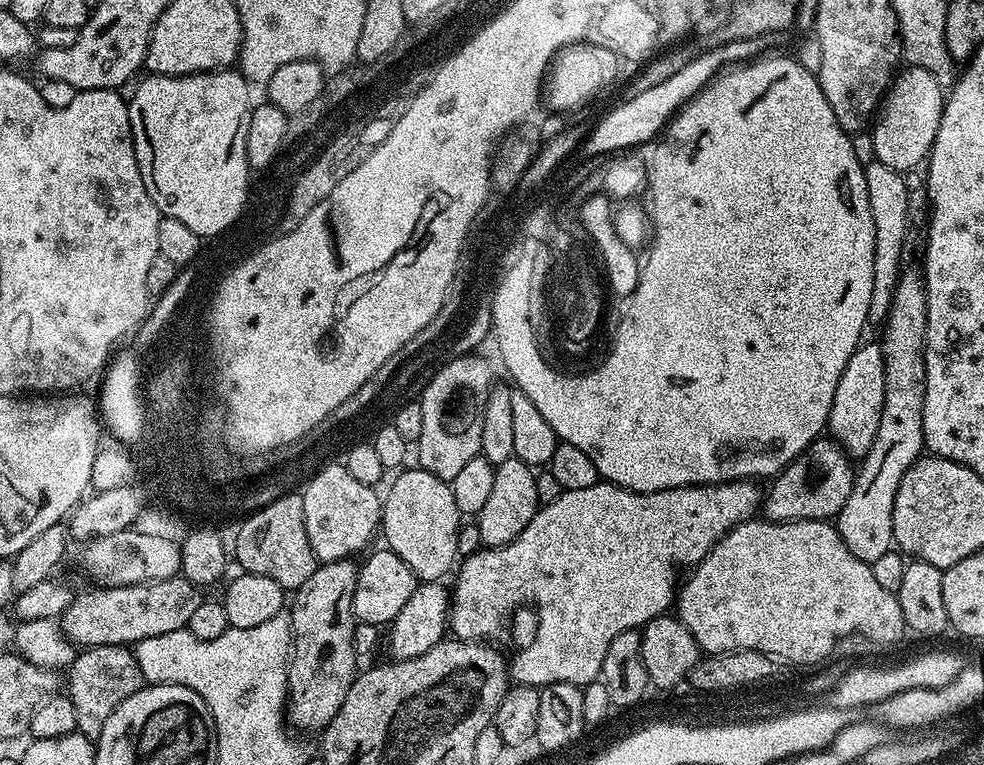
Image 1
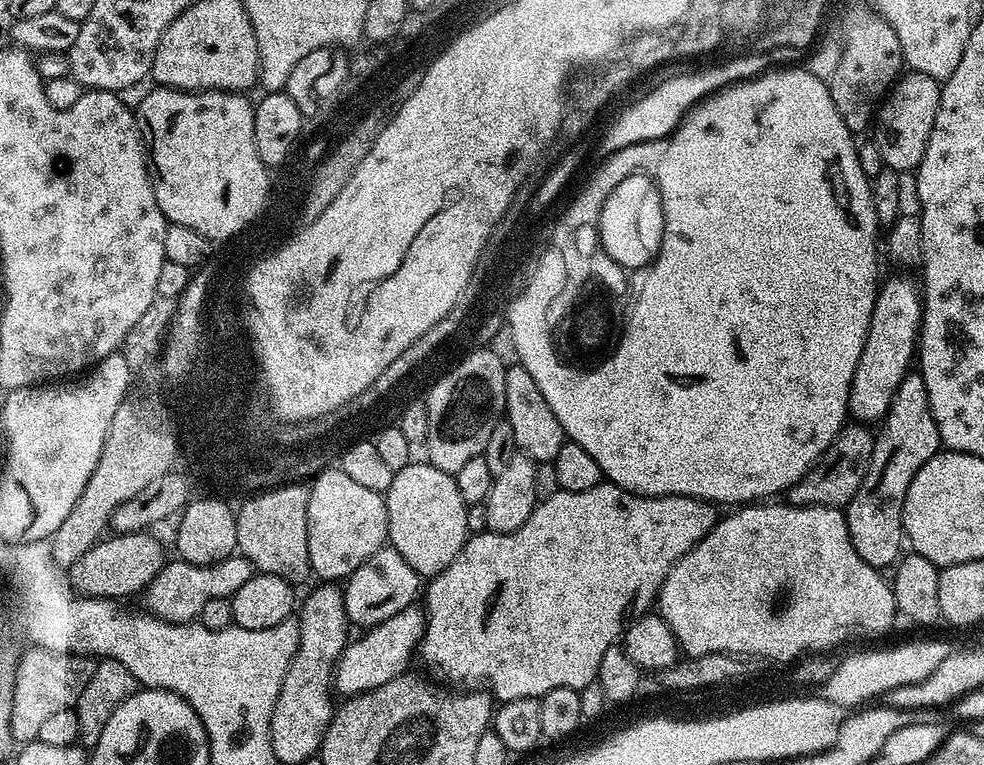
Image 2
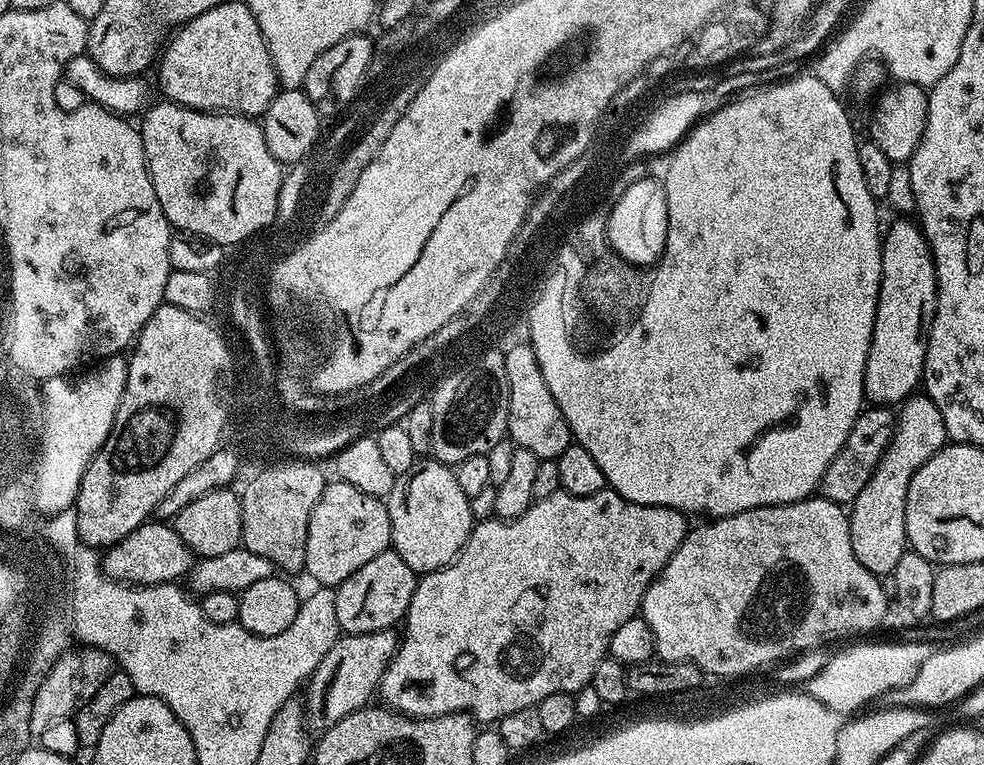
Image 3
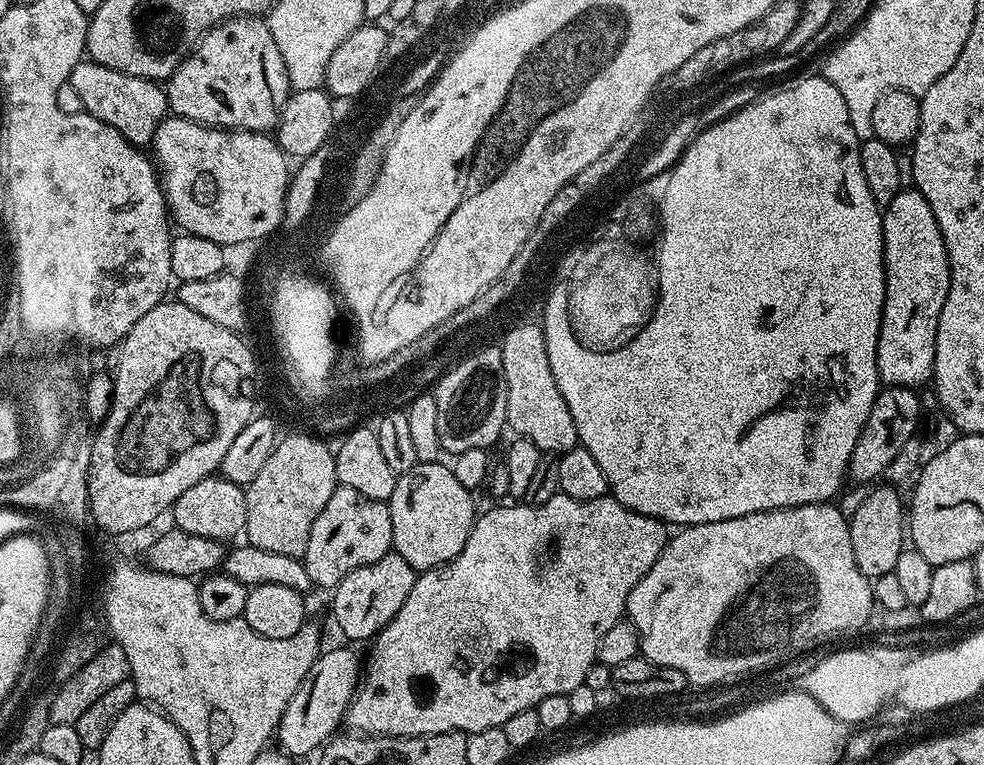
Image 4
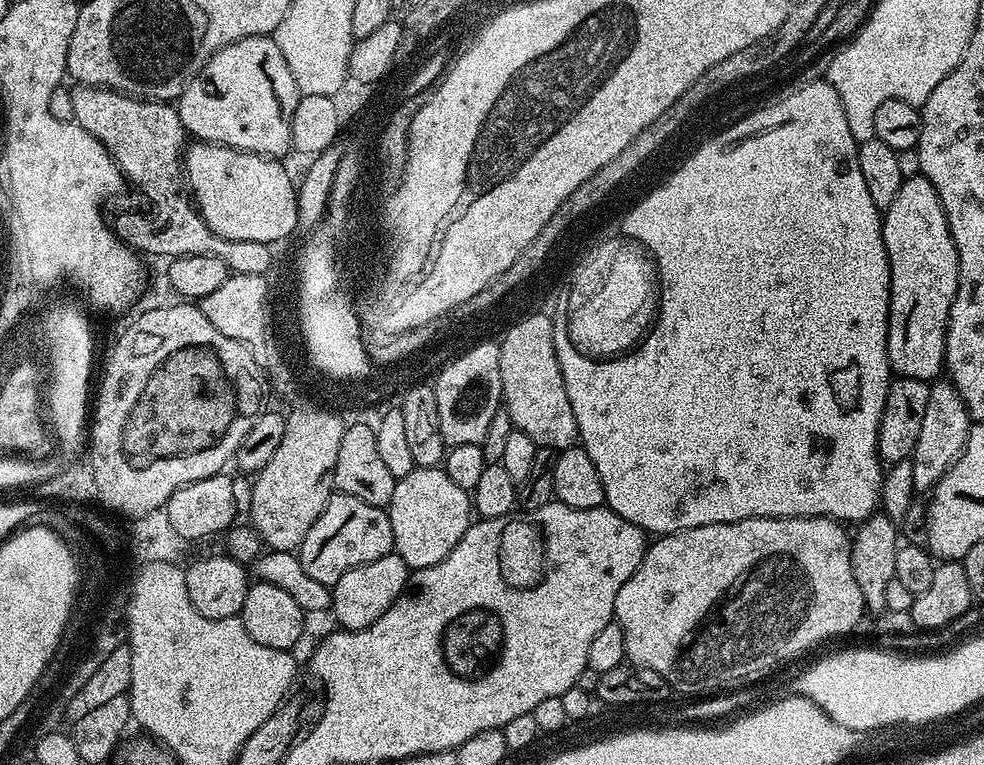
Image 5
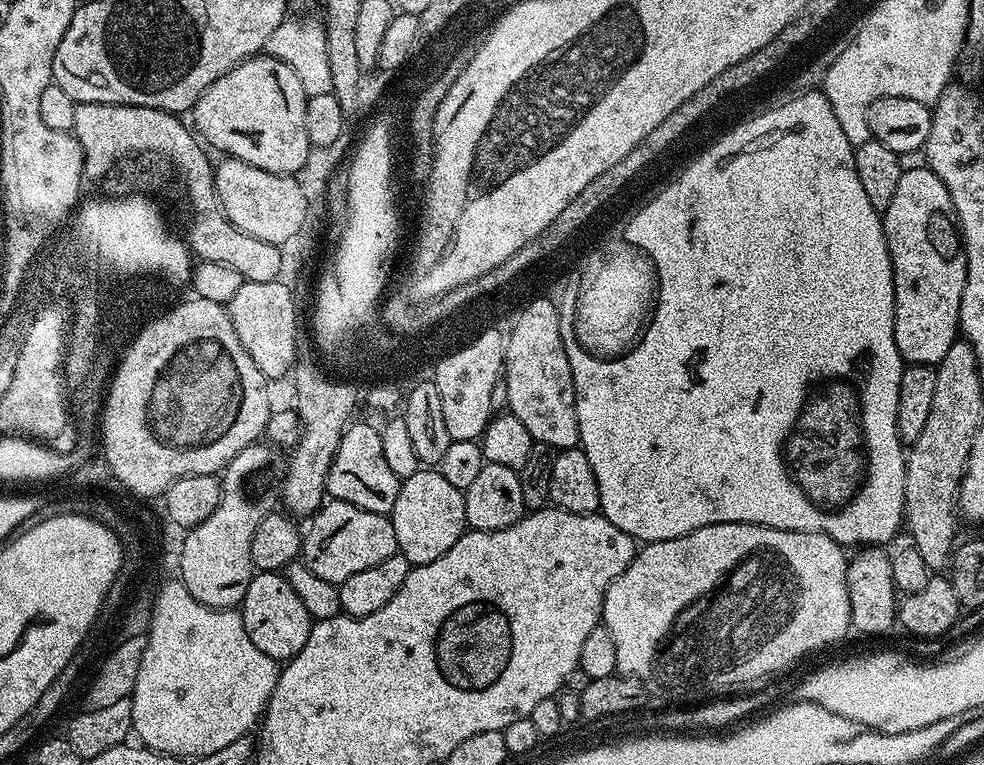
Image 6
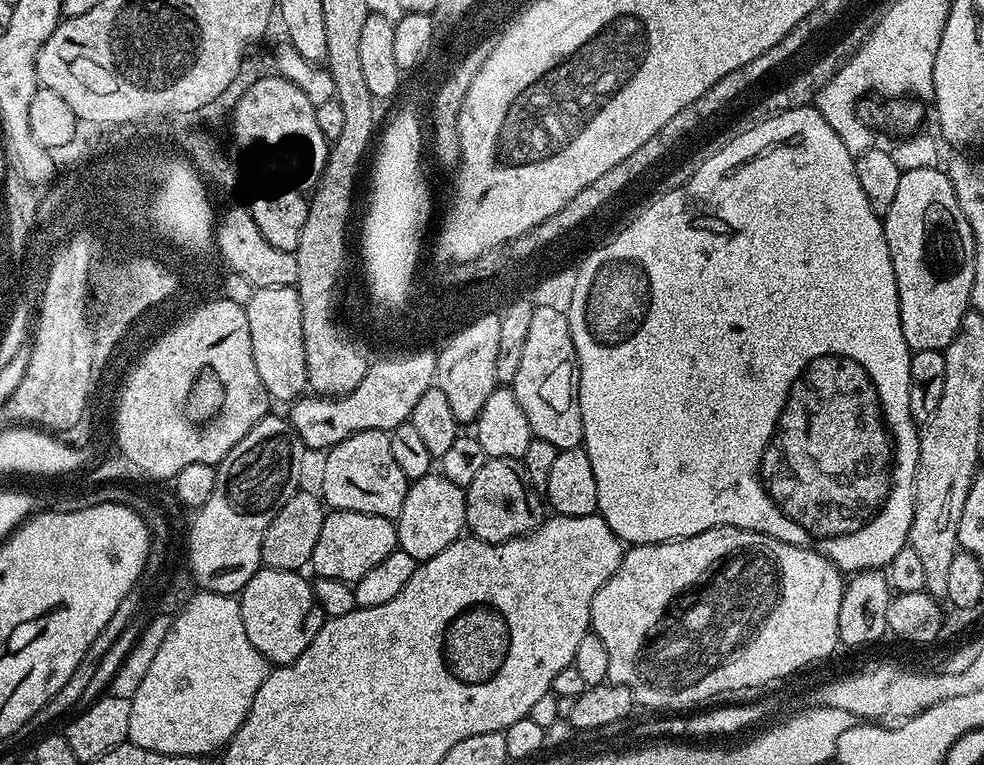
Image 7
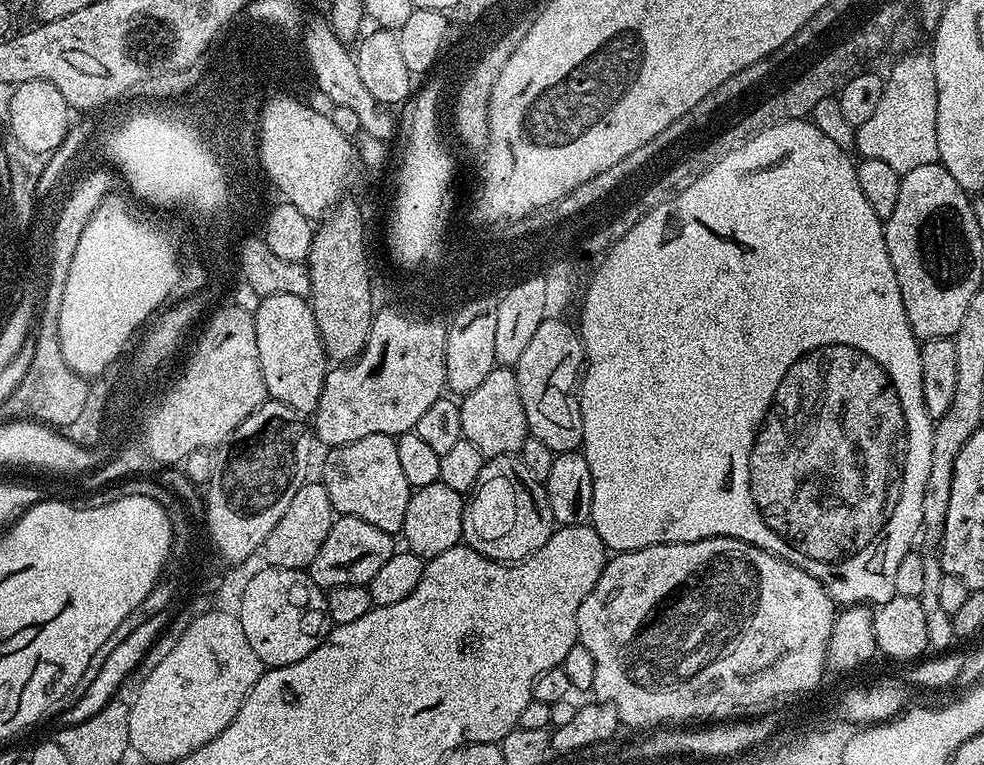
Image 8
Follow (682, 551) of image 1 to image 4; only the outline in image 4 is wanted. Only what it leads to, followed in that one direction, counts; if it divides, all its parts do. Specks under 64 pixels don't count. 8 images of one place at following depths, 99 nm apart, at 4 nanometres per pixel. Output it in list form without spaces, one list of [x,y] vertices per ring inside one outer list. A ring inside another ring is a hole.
[[[557,494],[557,495],[556,495],[556,496],[555,496],[555,497],[554,497],[554,498],[550,498],[550,502],[546,502],[546,503],[545,503],[545,504],[530,504],[530,503],[527,503],[527,502],[516,502],[516,503],[513,503],[513,504],[516,504],[516,505],[514,505],[514,506],[513,506],[513,508],[492,508],[492,509],[490,509],[490,510],[489,510],[489,512],[484,512],[484,511],[481,511],[481,512],[480,512],[480,513],[479,513],[479,515],[477,515],[477,518],[476,518],[476,524],[475,524],[475,526],[474,526],[474,527],[472,527],[472,533],[471,533],[471,534],[470,534],[470,538],[466,538],[466,546],[462,546],[462,550],[461,550],[461,551],[460,551],[460,553],[459,553],[459,554],[458,554],[458,555],[457,555],[457,556],[455,556],[455,558],[454,558],[454,559],[452,559],[452,561],[451,561],[451,562],[450,562],[450,563],[448,563],[448,564],[440,564],[440,565],[439,565],[439,566],[438,566],[438,567],[436,567],[436,568],[429,568],[429,569],[427,569],[427,570],[424,570],[424,571],[421,571],[421,572],[420,572],[420,573],[419,573],[419,575],[417,575],[417,578],[416,578],[416,581],[415,581],[415,582],[414,582],[414,586],[413,586],[413,587],[412,587],[412,589],[411,589],[411,590],[410,590],[410,595],[408,595],[408,596],[407,596],[407,597],[406,597],[406,602],[402,602],[402,610],[398,610],[398,614],[394,614],[394,618],[393,618],[393,619],[392,619],[392,621],[391,621],[391,622],[390,622],[390,623],[389,623],[389,624],[387,624],[387,626],[386,626],[386,627],[385,627],[385,628],[383,628],[383,630],[382,630],[382,631],[381,631],[381,632],[379,632],[379,633],[378,633],[378,635],[377,635],[377,636],[376,636],[376,637],[374,637],[374,639],[373,639],[373,640],[372,640],[372,641],[371,641],[371,644],[370,644],[370,647],[372,647],[372,649],[370,649],[370,650],[369,650],[369,652],[368,652],[368,656],[367,656],[367,652],[366,652],[366,663],[365,663],[365,664],[364,664],[364,665],[363,665],[363,668],[362,668],[362,679],[361,679],[361,681],[360,681],[360,686],[359,686],[359,688],[357,688],[357,690],[356,690],[356,696],[355,696],[355,698],[353,698],[353,699],[352,699],[352,705],[351,705],[351,706],[349,706],[349,708],[348,708],[348,715],[347,715],[347,717],[346,717],[346,724],[349,724],[349,726],[350,726],[350,727],[352,727],[352,728],[349,728],[349,729],[352,729],[352,730],[355,730],[355,731],[356,731],[356,732],[357,732],[357,733],[360,733],[360,734],[367,734],[367,735],[370,735],[370,736],[433,736],[433,735],[434,735],[434,734],[442,734],[442,733],[443,733],[443,732],[451,732],[451,731],[454,731],[454,732],[462,732],[462,733],[465,733],[465,734],[471,734],[471,733],[473,733],[473,732],[477,732],[477,731],[478,731],[478,730],[490,730],[490,729],[491,729],[491,728],[503,728],[503,727],[504,727],[504,723],[505,723],[505,722],[507,722],[507,721],[508,721],[508,720],[509,720],[509,719],[510,719],[510,718],[514,718],[514,714],[518,714],[518,713],[519,713],[519,712],[521,712],[521,711],[522,711],[522,710],[530,710],[530,709],[531,709],[531,708],[535,708],[535,709],[536,709],[536,707],[538,707],[538,705],[540,705],[540,703],[541,703],[541,702],[542,702],[542,698],[550,698],[550,697],[551,697],[551,696],[567,696],[567,695],[568,695],[568,693],[570,693],[570,692],[573,692],[573,691],[574,691],[574,690],[575,690],[575,688],[576,688],[576,687],[578,687],[578,686],[579,686],[579,684],[583,684],[583,683],[584,683],[584,679],[585,679],[585,678],[586,678],[586,674],[587,674],[587,673],[588,673],[588,672],[589,672],[589,670],[590,670],[590,669],[591,669],[591,668],[592,668],[592,666],[593,666],[593,664],[595,664],[595,663],[597,663],[597,659],[596,659],[596,651],[597,651],[597,650],[598,650],[598,642],[602,642],[602,634],[606,634],[606,630],[610,630],[610,626],[614,626],[614,625],[615,625],[615,624],[617,624],[617,622],[619,622],[619,621],[620,621],[620,619],[622,619],[622,617],[623,617],[623,616],[624,616],[624,615],[625,615],[625,612],[626,612],[626,609],[627,609],[627,607],[628,607],[628,599],[629,599],[629,598],[630,598],[630,590],[634,590],[634,586],[638,586],[638,582],[639,582],[639,581],[640,581],[640,580],[641,580],[641,578],[642,578],[642,577],[643,577],[643,576],[645,576],[645,574],[646,574],[646,573],[648,573],[648,571],[649,571],[649,570],[650,570],[650,566],[654,566],[654,562],[658,562],[658,554],[662,554],[662,550],[663,550],[663,549],[664,549],[664,546],[665,546],[665,544],[667,544],[667,543],[668,543],[668,541],[669,541],[669,539],[670,539],[670,532],[669,532],[669,529],[668,529],[668,528],[667,528],[667,527],[666,527],[666,525],[665,525],[665,523],[664,523],[664,521],[662,521],[662,520],[655,520],[655,519],[654,519],[654,518],[650,518],[650,517],[649,517],[649,516],[647,516],[647,515],[646,515],[646,514],[638,514],[638,513],[637,513],[637,512],[635,512],[635,511],[634,511],[634,510],[630,510],[630,509],[629,509],[629,508],[627,508],[627,507],[626,507],[626,506],[622,506],[622,502],[618,502],[618,501],[617,501],[617,500],[616,500],[616,499],[614,499],[614,497],[613,497],[613,496],[612,496],[612,495],[611,495],[611,494],[609,494],[609,495],[606,495],[606,496],[603,496],[603,497],[602,497],[602,498],[594,498],[594,499],[593,499],[593,500],[575,500],[575,499],[574,499],[574,498],[570,498],[570,497],[569,497],[569,496],[565,496],[565,495],[563,495],[563,494]]]

